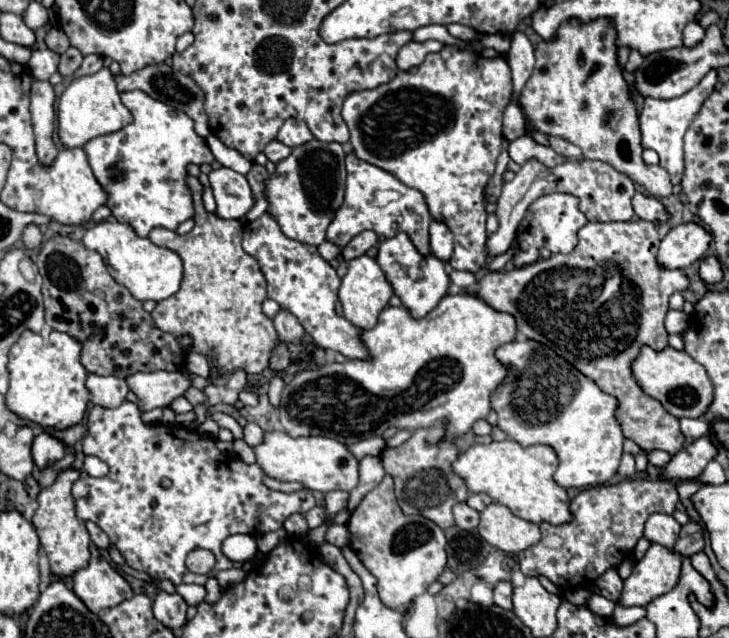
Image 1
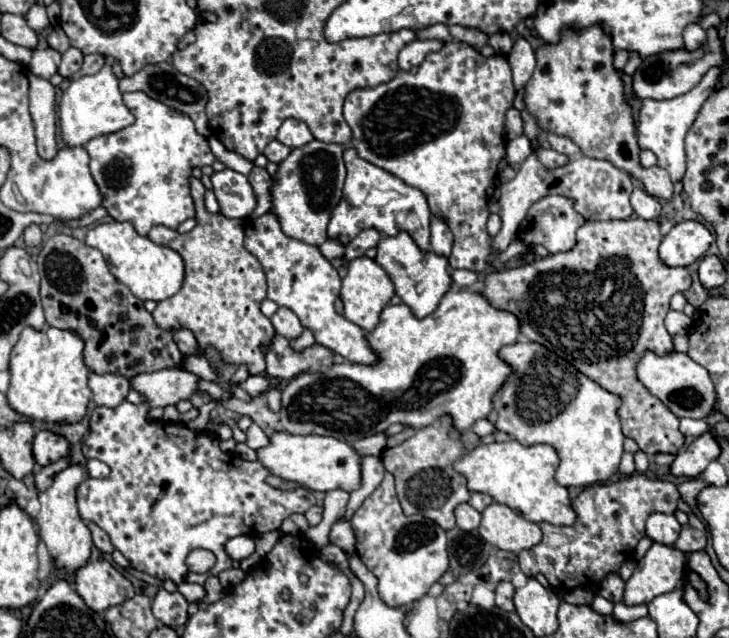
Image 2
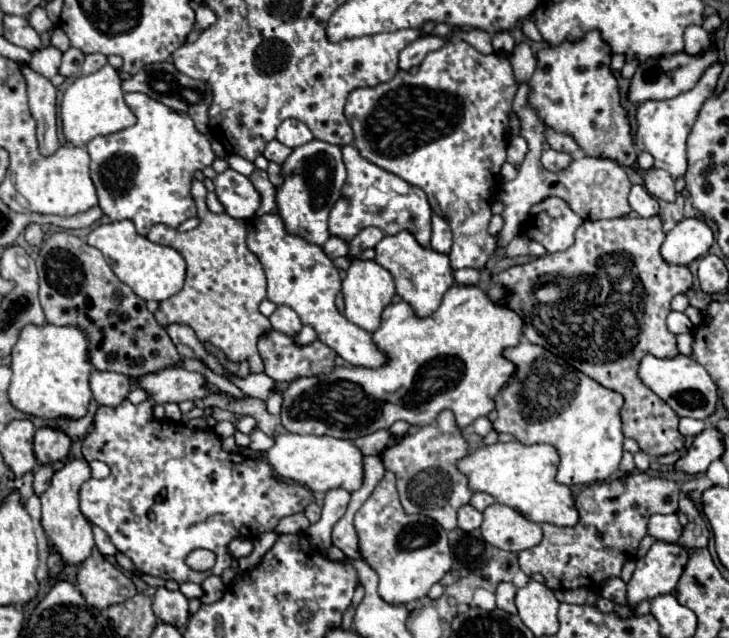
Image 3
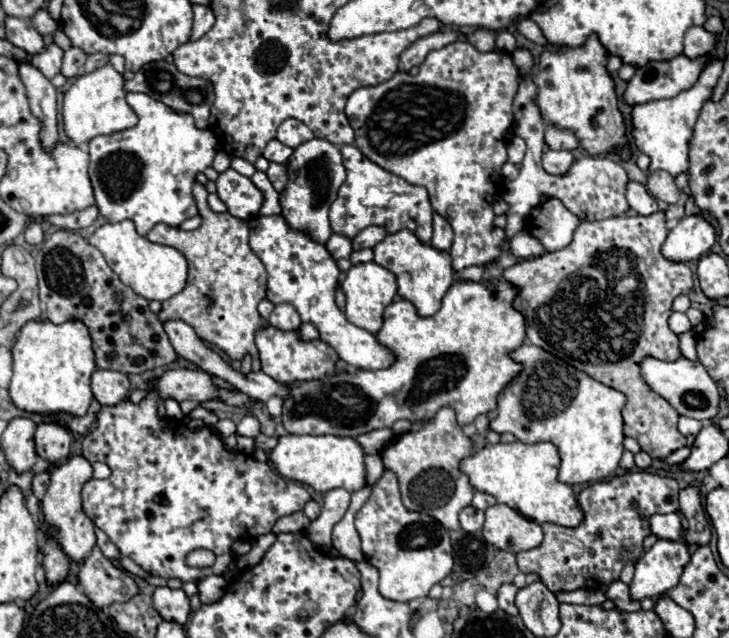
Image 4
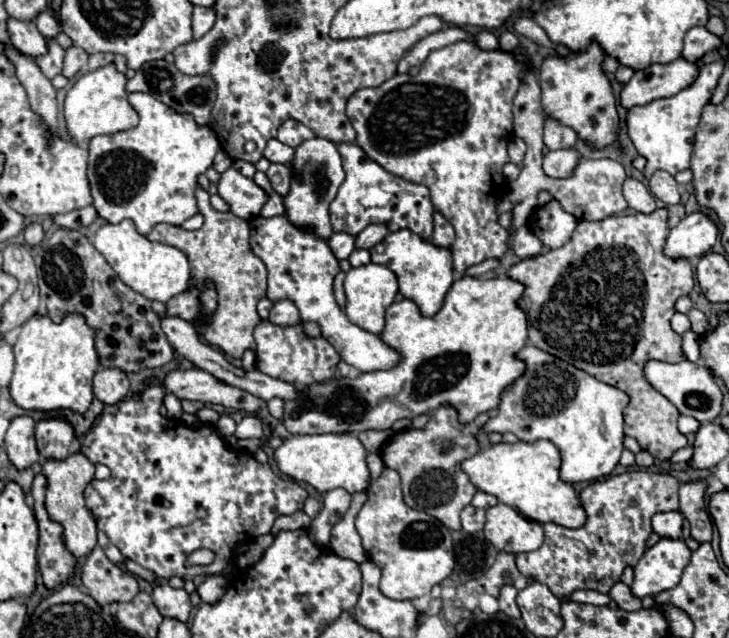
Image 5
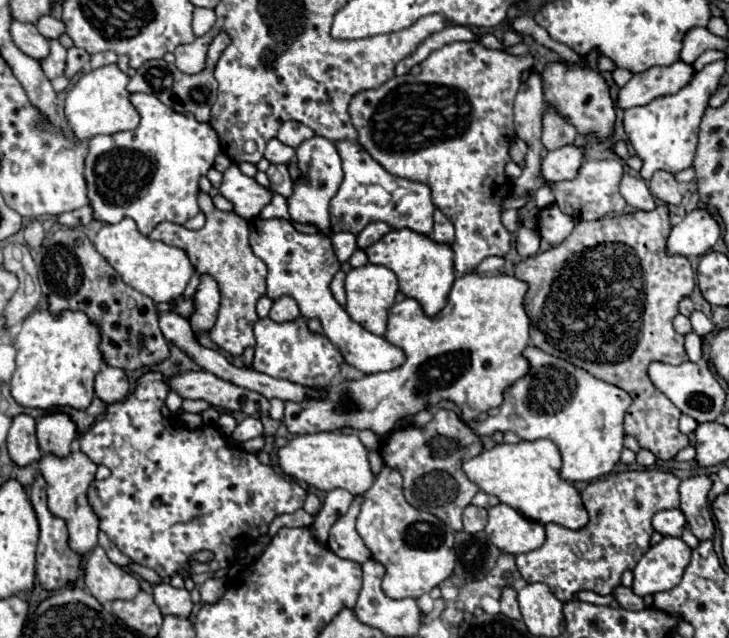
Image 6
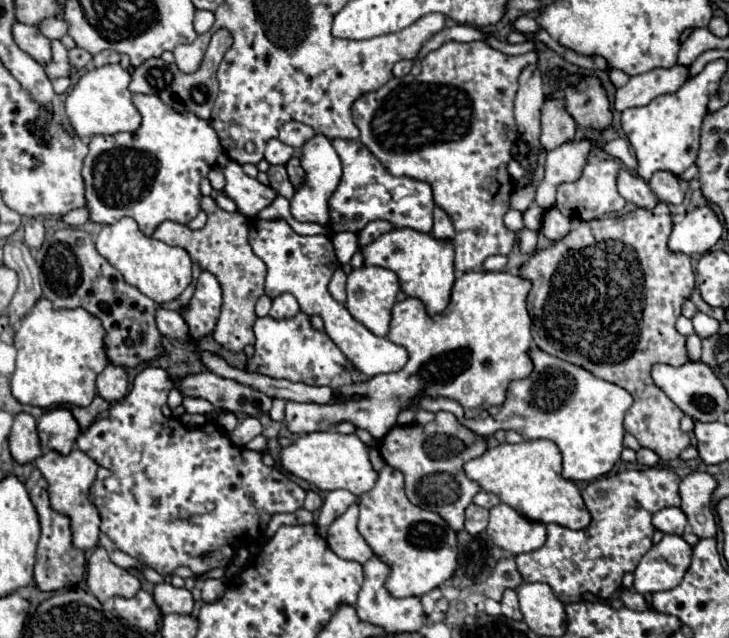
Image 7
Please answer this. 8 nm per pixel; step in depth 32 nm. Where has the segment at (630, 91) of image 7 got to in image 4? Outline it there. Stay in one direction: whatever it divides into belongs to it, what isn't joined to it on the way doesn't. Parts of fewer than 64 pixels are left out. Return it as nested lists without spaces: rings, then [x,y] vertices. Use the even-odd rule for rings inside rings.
[[[680,54],[670,62],[650,62],[648,66],[636,70],[622,98],[630,106],[646,104],[660,98],[672,98],[678,92],[694,86],[706,60],[708,56],[688,60]]]

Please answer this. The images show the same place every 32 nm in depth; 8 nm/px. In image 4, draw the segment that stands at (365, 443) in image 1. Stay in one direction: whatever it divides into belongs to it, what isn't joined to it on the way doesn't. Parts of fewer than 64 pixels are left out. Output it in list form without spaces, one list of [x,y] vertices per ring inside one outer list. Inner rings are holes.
[[[384,428],[384,430],[372,430],[366,434],[360,434],[356,440],[360,442],[360,446],[364,448],[366,454],[378,454],[392,440],[392,436],[394,436],[394,432]]]

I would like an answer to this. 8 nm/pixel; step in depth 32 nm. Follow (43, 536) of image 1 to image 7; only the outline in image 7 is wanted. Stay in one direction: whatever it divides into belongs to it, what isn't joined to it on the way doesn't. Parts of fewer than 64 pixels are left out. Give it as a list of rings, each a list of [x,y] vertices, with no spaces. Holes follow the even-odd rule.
[[[48,450],[40,458],[36,458],[36,466],[40,468],[42,476],[48,480],[50,502],[56,512],[70,516],[72,532],[74,532],[74,546],[80,550],[92,550],[98,546],[100,534],[100,514],[90,498],[90,486],[96,480],[98,464],[82,450],[72,450],[70,454],[60,454],[56,450]]]

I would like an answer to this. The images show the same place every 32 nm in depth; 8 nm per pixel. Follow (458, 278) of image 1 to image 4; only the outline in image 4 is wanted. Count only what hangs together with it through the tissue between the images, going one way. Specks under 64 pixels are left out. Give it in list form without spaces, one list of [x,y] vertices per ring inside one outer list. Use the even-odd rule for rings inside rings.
[[[492,262],[484,264],[484,266],[470,266],[470,268],[464,268],[462,272],[458,272],[458,278],[460,278],[460,280],[480,280],[490,264],[492,264]]]

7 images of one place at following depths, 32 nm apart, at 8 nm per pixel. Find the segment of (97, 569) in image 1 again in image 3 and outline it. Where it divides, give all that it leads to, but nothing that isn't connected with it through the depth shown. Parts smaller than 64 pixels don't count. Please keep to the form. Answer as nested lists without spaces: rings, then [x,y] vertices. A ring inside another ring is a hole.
[[[94,548],[92,556],[82,562],[78,570],[78,588],[86,602],[98,610],[136,596],[134,582],[110,564],[98,548]]]

